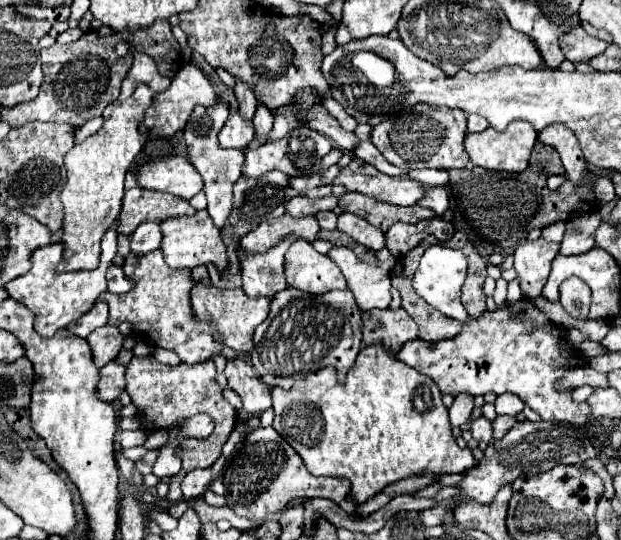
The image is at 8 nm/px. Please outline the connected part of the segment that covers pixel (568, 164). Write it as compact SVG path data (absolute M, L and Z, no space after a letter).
M565 125L545 127L539 133L539 141L557 149L557 153L561 157L561 163L563 163L563 167L567 171L567 179L577 183L577 181L583 179L583 175L589 173L587 167L585 167L585 157L583 157L581 149L579 149L579 143L573 137L573 133L567 131Z

